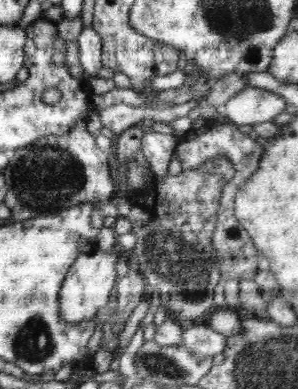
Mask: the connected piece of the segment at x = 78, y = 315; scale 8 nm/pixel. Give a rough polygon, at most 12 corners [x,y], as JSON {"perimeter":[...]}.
{"perimeter":[[119,252],[77,256],[59,289],[63,323],[96,319]]}

